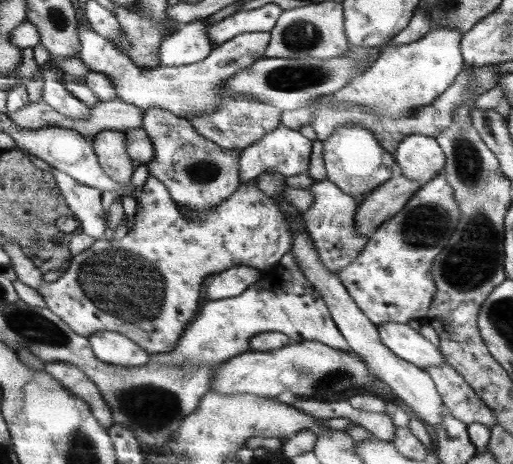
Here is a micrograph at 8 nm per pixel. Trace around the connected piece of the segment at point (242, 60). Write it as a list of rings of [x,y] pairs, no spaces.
[[[78,21],[77,35],[80,48],[76,56],[90,71],[104,73],[110,79],[117,98],[139,109],[158,107],[181,116],[189,114],[200,116],[215,111],[222,101],[222,95],[220,95],[222,85],[234,76],[234,73],[240,72],[263,58],[265,48],[270,41],[268,31],[239,33],[225,43],[218,44],[218,47],[201,61],[187,65],[159,66],[146,70],[137,67],[129,55],[126,56],[117,51],[115,45],[96,32],[91,24],[86,26],[79,24]]]

